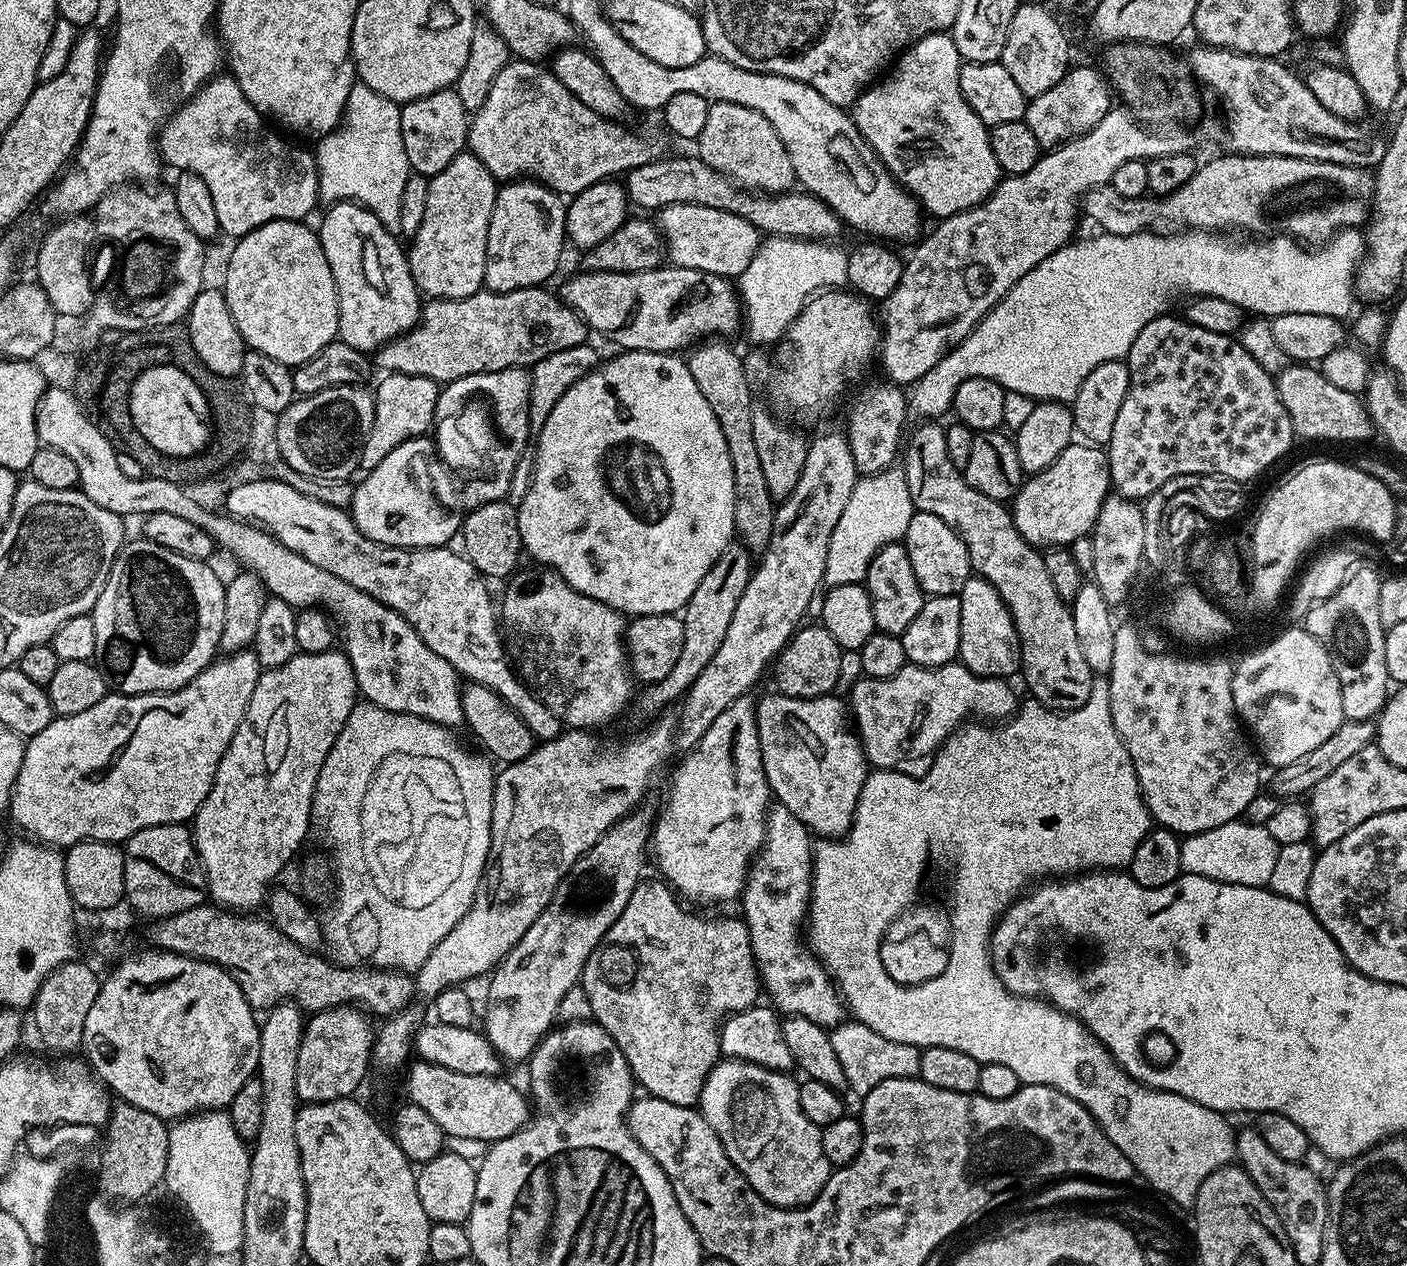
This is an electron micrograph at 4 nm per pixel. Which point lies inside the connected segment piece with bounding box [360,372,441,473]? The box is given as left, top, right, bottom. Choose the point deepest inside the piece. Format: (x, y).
(405, 405)

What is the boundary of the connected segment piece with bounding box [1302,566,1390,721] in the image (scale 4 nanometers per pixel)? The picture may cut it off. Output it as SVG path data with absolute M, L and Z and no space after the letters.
M1357 567L1349 572L1334 594L1313 606L1302 620L1303 627L1324 647L1338 674L1345 720L1375 721L1388 703L1390 681L1386 674L1386 629L1382 626L1382 618L1378 618L1381 579L1381 573L1374 569Z

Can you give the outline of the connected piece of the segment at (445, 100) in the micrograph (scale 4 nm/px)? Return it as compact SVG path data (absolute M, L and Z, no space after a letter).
M443 88L426 98L411 100L401 107L400 117L402 118L402 142L406 145L408 167L415 175L434 177L442 170L446 170L446 166L454 162L457 154L465 151L470 113L462 106L462 98L458 98L458 94L452 88Z

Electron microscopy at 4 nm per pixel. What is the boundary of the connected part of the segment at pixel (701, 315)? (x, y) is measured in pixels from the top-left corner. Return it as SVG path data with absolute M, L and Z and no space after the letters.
M661 266L645 272L617 272L593 274L580 270L561 288L558 295L575 310L593 333L601 332L617 344L617 349L630 352L670 352L688 350L705 338L728 338L731 332L742 328L742 305L738 288L727 276L706 274L702 270L690 270L675 266Z

